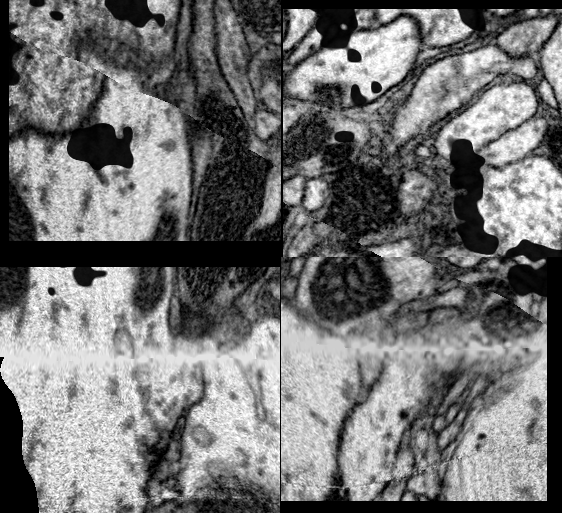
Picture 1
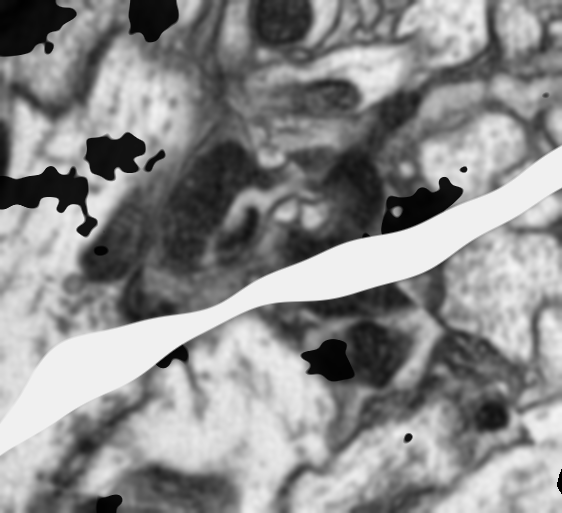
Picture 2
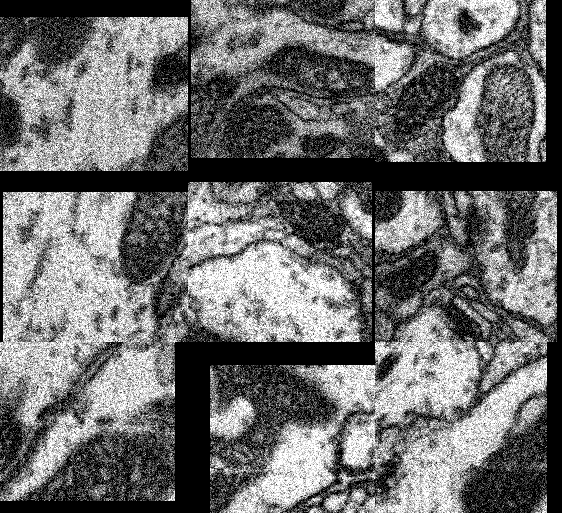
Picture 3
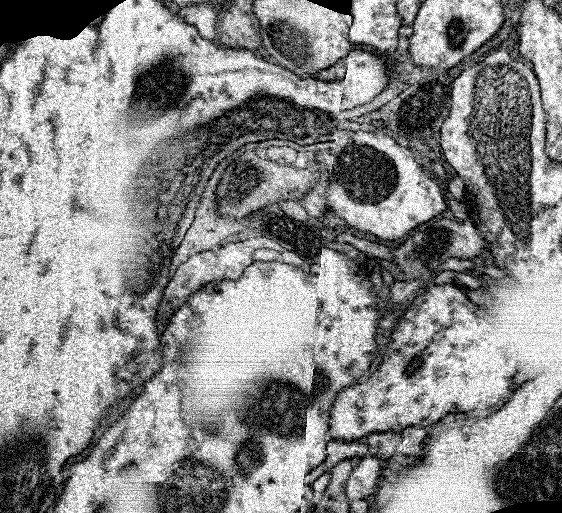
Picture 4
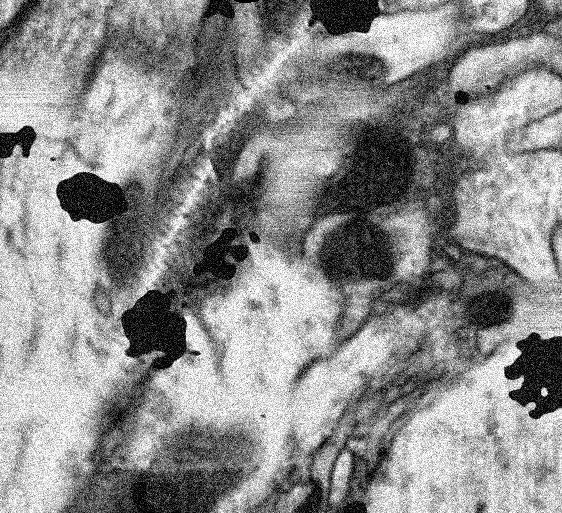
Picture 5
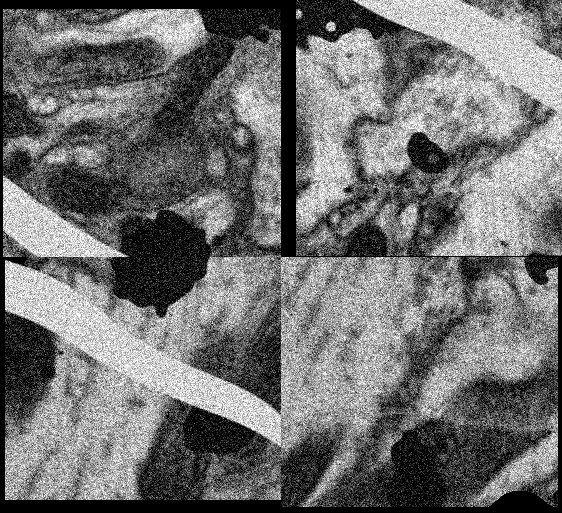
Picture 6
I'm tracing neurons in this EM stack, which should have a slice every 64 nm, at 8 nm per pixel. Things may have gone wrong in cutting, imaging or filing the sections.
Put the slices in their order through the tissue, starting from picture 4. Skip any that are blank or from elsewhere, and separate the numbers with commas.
4, 3, 6, 2, 5, 1

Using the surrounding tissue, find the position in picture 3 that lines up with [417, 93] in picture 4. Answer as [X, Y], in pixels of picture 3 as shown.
[420, 84]

